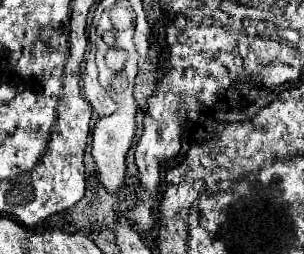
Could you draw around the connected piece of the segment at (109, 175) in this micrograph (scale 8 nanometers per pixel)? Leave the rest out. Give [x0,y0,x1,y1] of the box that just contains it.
[92,90,136,194]

